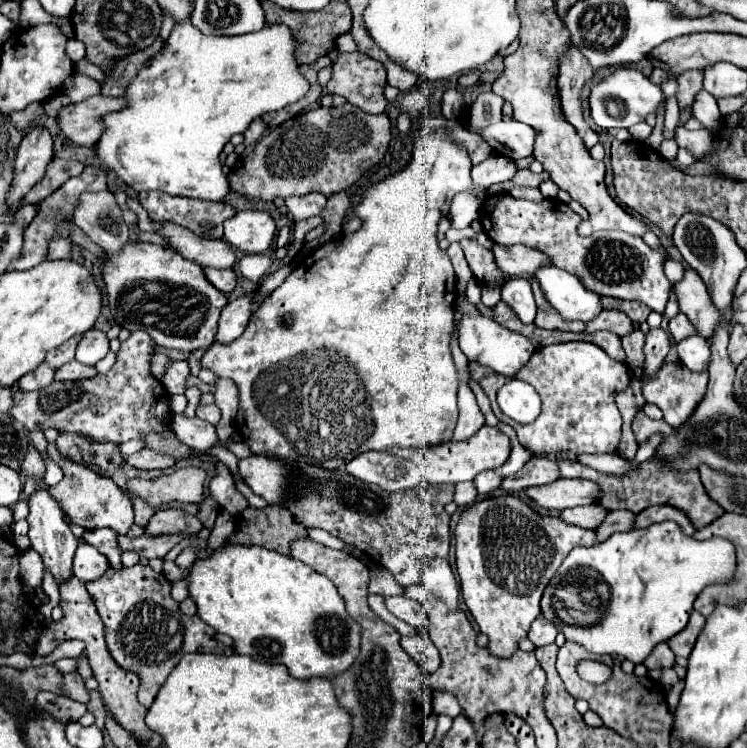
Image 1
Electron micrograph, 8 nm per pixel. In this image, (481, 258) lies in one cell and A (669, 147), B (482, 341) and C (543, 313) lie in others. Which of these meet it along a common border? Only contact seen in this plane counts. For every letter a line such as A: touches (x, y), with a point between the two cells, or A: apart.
A: apart
B: apart
C: apart

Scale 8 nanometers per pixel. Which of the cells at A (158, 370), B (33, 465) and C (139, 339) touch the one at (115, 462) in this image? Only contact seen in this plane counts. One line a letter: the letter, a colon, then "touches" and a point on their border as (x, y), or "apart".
A: apart
B: apart
C: touches (88, 438)

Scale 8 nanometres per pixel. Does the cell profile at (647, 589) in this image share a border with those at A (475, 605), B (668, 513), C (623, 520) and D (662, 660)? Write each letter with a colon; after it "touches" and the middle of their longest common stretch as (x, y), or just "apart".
A: touches (566, 556)
B: touches (665, 521)
C: touches (612, 534)
D: touches (653, 650)

